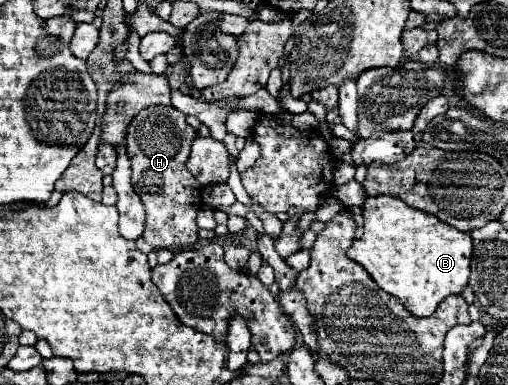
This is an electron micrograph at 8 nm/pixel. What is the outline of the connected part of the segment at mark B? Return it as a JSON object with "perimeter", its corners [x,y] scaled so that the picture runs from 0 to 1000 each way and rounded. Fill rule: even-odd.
{"perimeter":[[[768,506],[720,512],[713,564],[717,610],[693,631],[681,662],[709,683],[748,751],[783,771],[815,823],[846,823],[866,782],[921,740],[929,673],[929,616],[921,605],[906,605],[862,564],[827,553]]]}

